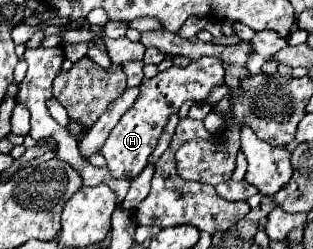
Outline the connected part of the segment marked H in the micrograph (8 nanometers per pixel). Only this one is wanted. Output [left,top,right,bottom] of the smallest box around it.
[99,57,223,179]

